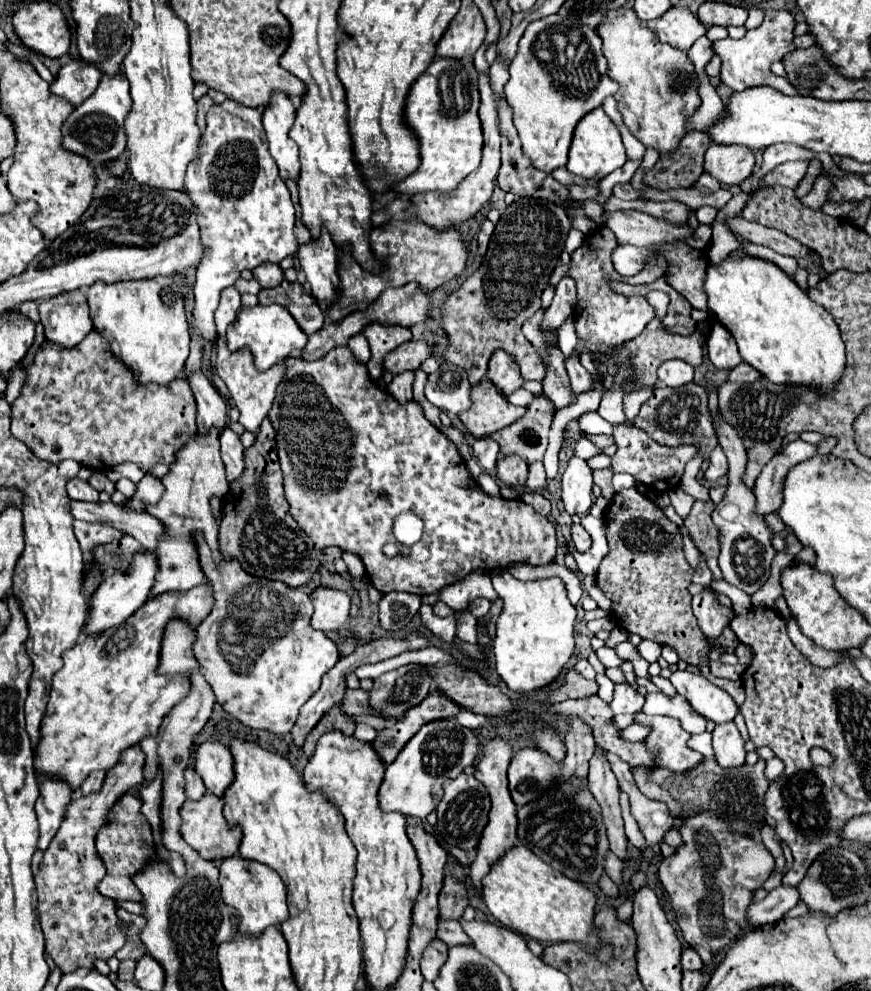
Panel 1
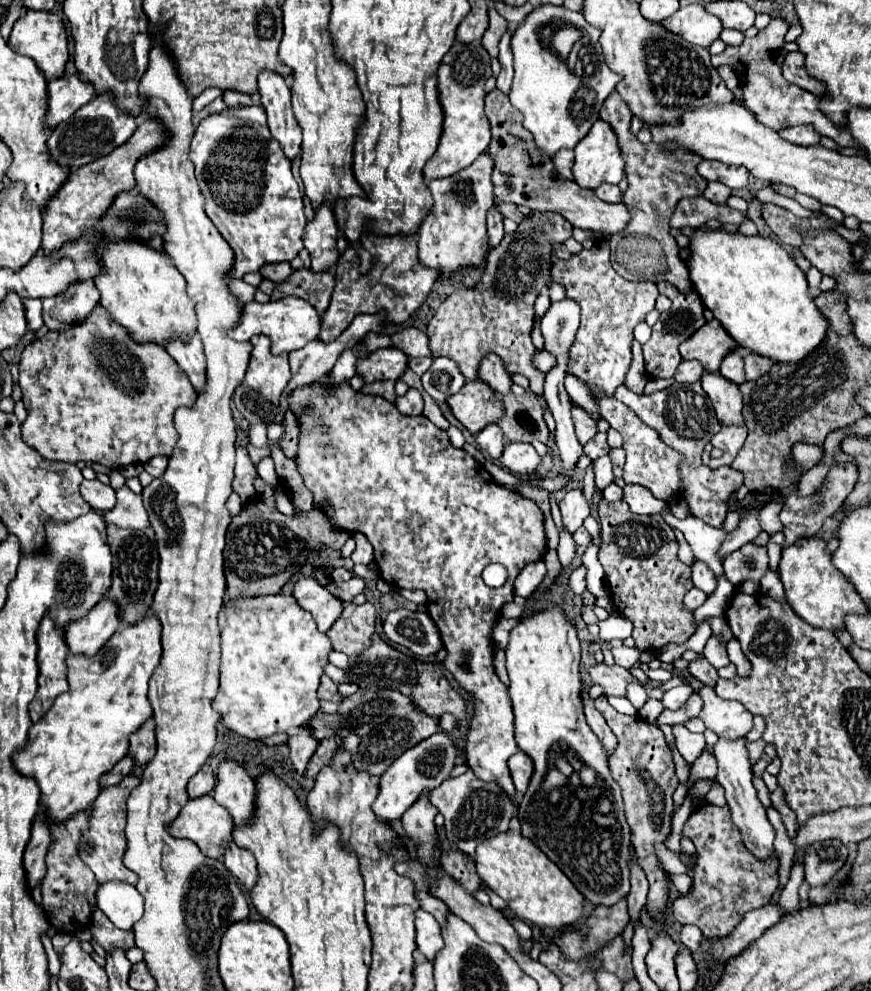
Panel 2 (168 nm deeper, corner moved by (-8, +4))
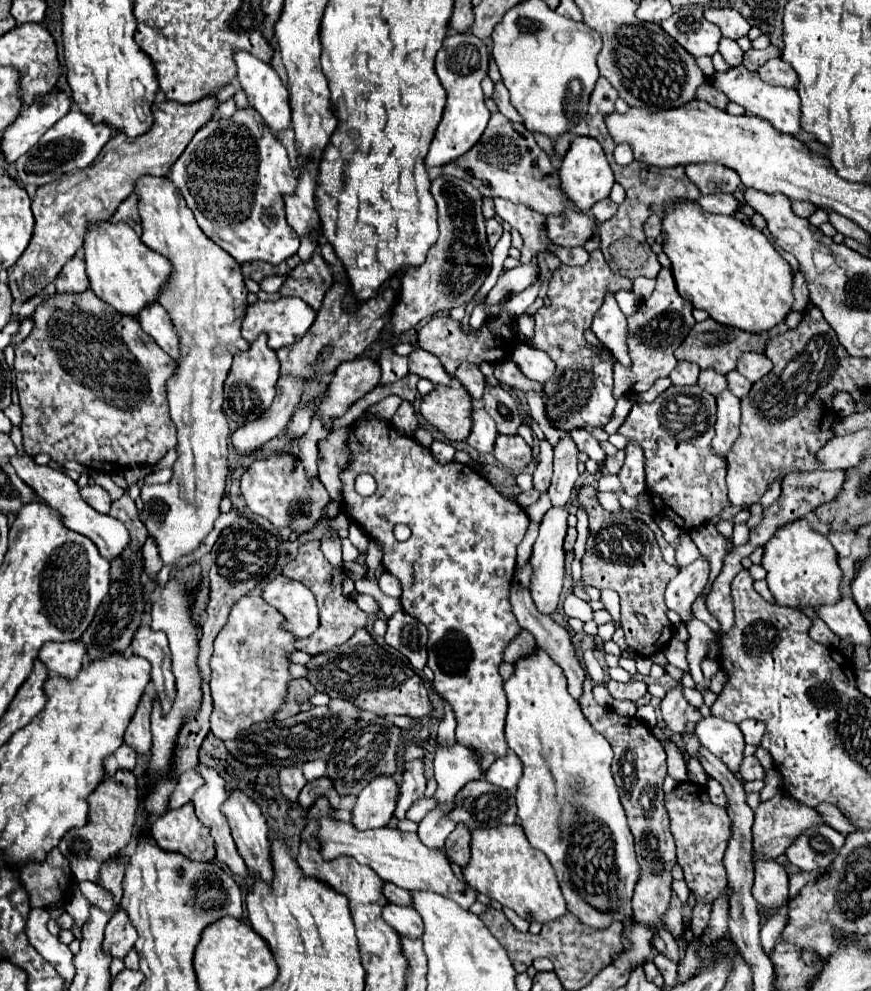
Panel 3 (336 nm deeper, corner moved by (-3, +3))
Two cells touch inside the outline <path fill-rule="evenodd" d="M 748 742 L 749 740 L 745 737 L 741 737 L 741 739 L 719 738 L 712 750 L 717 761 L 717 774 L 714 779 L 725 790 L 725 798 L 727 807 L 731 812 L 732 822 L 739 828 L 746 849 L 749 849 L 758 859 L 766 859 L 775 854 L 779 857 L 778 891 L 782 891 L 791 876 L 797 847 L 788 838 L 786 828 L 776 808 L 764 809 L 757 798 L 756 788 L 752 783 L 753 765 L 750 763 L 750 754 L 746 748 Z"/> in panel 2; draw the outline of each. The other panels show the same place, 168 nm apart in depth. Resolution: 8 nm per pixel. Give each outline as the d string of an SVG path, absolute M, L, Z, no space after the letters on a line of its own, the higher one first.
M745 737L741 739L719 738L712 750L717 761L717 774L714 779L725 790L732 822L739 828L746 849L749 849L758 859L766 859L776 854L773 846L775 831L768 820L767 809L764 809L758 800L756 788L752 783L753 765L750 763L750 754L746 748L748 742L749 740Z
M768 808L767 817L775 831L773 846L777 857L779 857L778 891L782 891L791 876L791 869L794 865L794 856L797 851L797 847L794 846L792 840L788 838L786 828L784 827L780 813L776 810L776 808Z

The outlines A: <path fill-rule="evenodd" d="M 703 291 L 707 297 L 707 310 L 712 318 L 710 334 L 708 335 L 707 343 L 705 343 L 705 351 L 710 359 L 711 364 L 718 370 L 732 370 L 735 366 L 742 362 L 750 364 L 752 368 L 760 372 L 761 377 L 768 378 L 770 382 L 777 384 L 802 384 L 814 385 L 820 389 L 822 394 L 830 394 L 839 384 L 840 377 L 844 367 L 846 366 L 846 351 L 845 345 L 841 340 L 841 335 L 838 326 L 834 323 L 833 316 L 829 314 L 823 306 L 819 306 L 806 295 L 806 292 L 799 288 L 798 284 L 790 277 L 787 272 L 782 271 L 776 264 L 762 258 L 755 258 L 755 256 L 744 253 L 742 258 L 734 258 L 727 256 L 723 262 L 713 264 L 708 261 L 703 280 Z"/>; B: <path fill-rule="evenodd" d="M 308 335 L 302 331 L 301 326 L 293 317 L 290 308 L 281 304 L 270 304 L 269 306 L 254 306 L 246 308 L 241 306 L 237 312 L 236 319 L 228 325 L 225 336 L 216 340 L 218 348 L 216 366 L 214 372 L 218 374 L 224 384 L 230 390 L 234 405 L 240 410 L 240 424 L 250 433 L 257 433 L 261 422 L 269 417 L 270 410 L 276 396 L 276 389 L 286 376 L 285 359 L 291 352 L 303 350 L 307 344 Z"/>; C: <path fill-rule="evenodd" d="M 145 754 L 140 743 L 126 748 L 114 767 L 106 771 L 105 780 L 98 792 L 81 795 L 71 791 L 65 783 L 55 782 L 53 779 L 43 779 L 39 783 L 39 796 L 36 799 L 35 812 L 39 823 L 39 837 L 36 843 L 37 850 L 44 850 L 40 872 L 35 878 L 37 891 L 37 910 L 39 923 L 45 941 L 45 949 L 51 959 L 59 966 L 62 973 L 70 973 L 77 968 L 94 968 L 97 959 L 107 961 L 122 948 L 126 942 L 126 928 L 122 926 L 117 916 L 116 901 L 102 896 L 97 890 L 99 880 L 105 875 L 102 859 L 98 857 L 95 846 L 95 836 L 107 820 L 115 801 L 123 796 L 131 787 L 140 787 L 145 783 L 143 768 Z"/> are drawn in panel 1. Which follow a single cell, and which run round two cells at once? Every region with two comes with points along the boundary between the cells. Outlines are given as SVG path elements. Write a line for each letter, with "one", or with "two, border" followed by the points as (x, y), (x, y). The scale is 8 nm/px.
A: two, border (712, 321), (717, 321), (730, 334), (743, 361)
B: two, border (225, 336), (231, 351), (245, 346), (260, 370), (284, 360)
C: two, border (77, 795), (65, 807), (59, 826), (45, 850)

